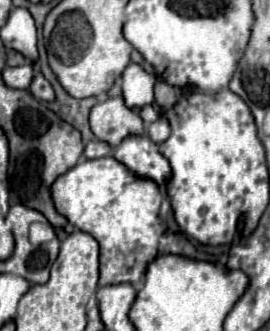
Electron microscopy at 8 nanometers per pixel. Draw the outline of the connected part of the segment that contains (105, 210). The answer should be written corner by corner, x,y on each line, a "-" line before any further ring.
114,157
82,159
64,175
60,175
52,185
52,201
58,213
62,213
76,229
92,235
100,245
100,287
116,283
136,283
142,279
146,265
158,255
158,243
166,231
162,219
158,217
162,199
164,197
156,183
134,177

